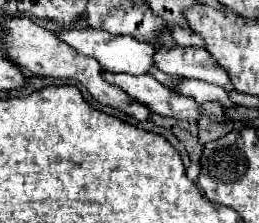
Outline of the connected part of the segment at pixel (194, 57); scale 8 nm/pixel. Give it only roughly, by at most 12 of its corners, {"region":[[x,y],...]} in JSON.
{"region":[[157,47],[155,65],[171,75],[229,89],[207,49]]}

